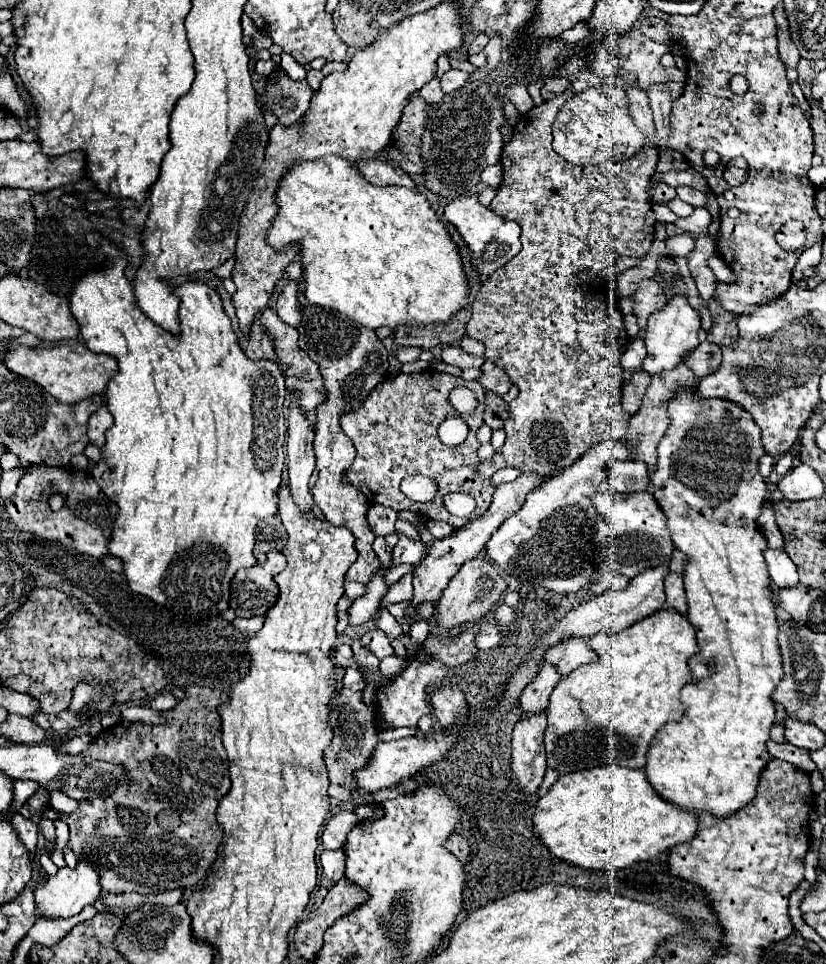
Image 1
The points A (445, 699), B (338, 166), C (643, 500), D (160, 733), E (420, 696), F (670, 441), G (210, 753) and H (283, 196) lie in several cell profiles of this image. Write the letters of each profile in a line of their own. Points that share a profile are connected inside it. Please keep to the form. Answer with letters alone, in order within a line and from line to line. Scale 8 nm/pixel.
A
B H
C
D G
E
F

